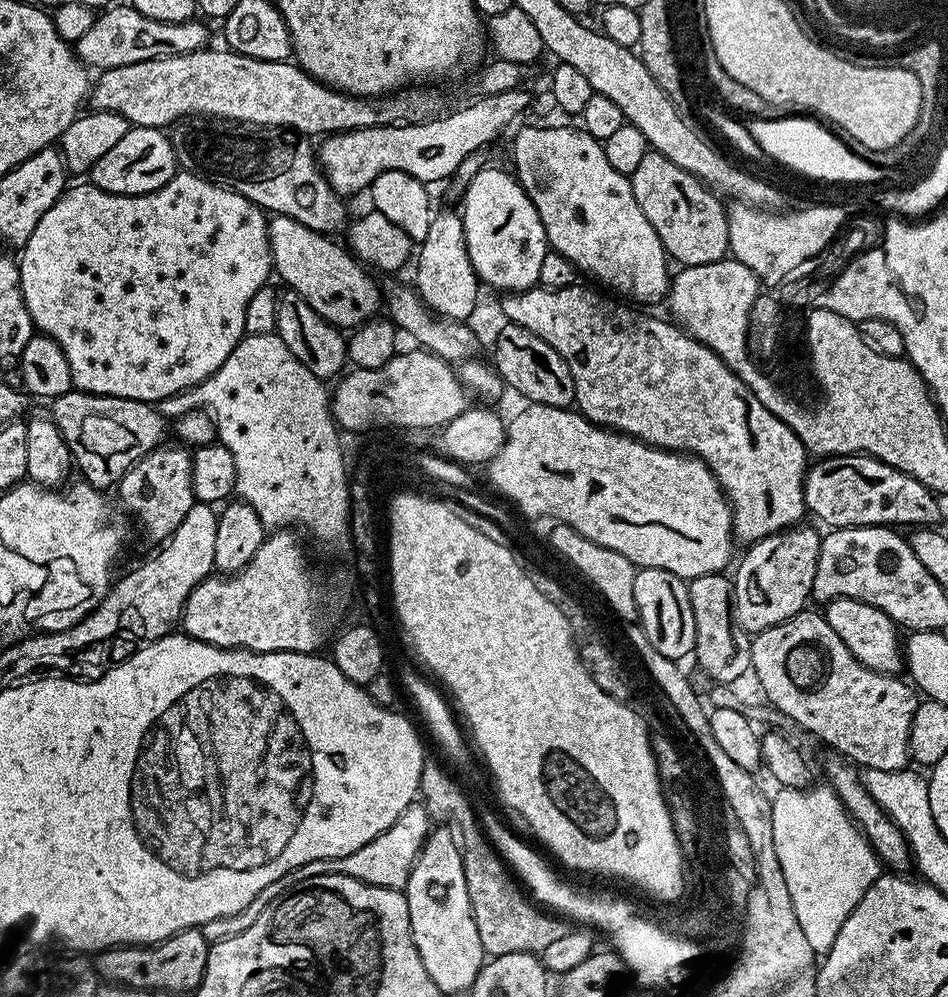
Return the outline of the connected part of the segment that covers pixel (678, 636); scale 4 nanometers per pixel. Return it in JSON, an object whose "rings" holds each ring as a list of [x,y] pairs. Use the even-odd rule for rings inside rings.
{"rings":[[[639,569],[634,578],[634,602],[640,629],[658,654],[677,662],[683,661],[683,656],[693,655],[696,646],[694,610],[690,610],[688,586],[681,576],[670,574],[670,570]]]}

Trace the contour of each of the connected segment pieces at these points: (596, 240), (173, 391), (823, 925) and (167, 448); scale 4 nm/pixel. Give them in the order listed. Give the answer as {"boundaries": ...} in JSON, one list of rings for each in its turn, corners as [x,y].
{"boundaries":[[[[524,126],[514,136],[512,158],[514,174],[534,202],[553,251],[569,260],[579,273],[612,286],[614,291],[622,295],[619,297],[632,298],[633,303],[661,301],[667,295],[670,271],[666,264],[668,255],[664,251],[664,244],[638,206],[631,179],[618,174],[618,170],[610,165],[601,141],[579,127]]],[[[183,170],[177,171],[170,182],[166,182],[166,186],[162,186],[157,192],[147,192],[141,196],[119,196],[118,194],[110,194],[101,188],[95,188],[92,183],[84,182],[75,188],[69,187],[58,198],[58,202],[54,202],[54,206],[50,206],[50,210],[46,210],[46,214],[42,214],[42,222],[38,222],[38,226],[34,226],[34,234],[30,234],[30,238],[24,244],[22,251],[18,256],[20,265],[20,285],[22,286],[22,294],[26,302],[26,310],[30,310],[30,318],[33,325],[43,335],[54,338],[54,342],[58,342],[58,346],[62,346],[62,352],[66,354],[66,362],[70,362],[70,374],[72,375],[73,385],[79,391],[93,392],[96,396],[117,396],[118,398],[130,398],[131,400],[143,400],[145,402],[159,402],[177,396],[180,392],[187,392],[188,389],[201,384],[206,378],[210,378],[210,374],[214,374],[222,366],[222,362],[226,362],[226,358],[230,358],[230,354],[234,350],[234,346],[238,346],[244,339],[246,333],[246,306],[250,306],[250,298],[254,298],[254,294],[258,294],[260,288],[265,287],[269,283],[268,275],[273,275],[272,266],[272,247],[270,246],[270,238],[268,237],[268,221],[263,208],[259,208],[254,202],[250,202],[250,198],[246,198],[242,194],[233,192],[231,187],[215,184],[213,180],[206,180],[203,176],[196,176],[192,172]]],[[[816,782],[806,788],[780,788],[777,793],[777,796],[771,797],[774,850],[782,866],[782,875],[786,877],[786,890],[790,890],[790,902],[794,902],[798,926],[802,926],[802,934],[806,934],[810,950],[814,950],[817,957],[823,958],[834,946],[834,938],[838,938],[842,922],[850,918],[854,906],[858,906],[868,887],[882,875],[882,865],[875,850],[869,846],[868,839],[848,816],[838,794],[834,794],[827,783]]],[[[162,442],[124,475],[118,485],[120,500],[130,515],[136,516],[148,540],[164,542],[175,534],[183,518],[197,502],[192,485],[193,453],[180,442]]]]}

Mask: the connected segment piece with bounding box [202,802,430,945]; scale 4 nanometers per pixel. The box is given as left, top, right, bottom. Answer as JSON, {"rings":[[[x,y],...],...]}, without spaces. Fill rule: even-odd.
{"rings":[[[413,802],[410,806],[406,806],[406,810],[402,810],[402,814],[398,814],[396,821],[386,831],[378,834],[378,838],[366,842],[366,846],[362,846],[362,850],[354,850],[354,854],[333,860],[315,860],[306,866],[286,873],[282,878],[278,878],[278,882],[270,882],[270,886],[266,886],[266,890],[262,890],[262,894],[257,894],[246,905],[246,910],[238,910],[238,914],[230,914],[226,918],[214,918],[214,922],[206,922],[202,929],[204,937],[208,940],[209,945],[213,945],[226,938],[234,938],[234,934],[242,934],[242,930],[250,930],[250,926],[254,926],[254,922],[258,922],[258,914],[262,914],[262,910],[266,910],[266,906],[270,906],[270,902],[274,902],[289,888],[311,876],[342,874],[379,888],[407,889],[412,867],[429,831],[428,811],[424,809],[423,803]]]}

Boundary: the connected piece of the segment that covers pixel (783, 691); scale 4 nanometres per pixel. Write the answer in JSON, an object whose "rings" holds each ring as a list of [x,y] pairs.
{"rings":[[[802,611],[778,626],[755,633],[751,642],[752,668],[757,671],[771,707],[789,716],[794,723],[801,724],[806,731],[813,732],[822,743],[832,747],[833,753],[847,758],[861,769],[902,770],[909,767],[910,722],[914,722],[914,710],[921,697],[907,679],[899,680],[899,675],[875,672],[862,666],[862,662],[846,650],[846,642],[830,630],[819,611]]]}

